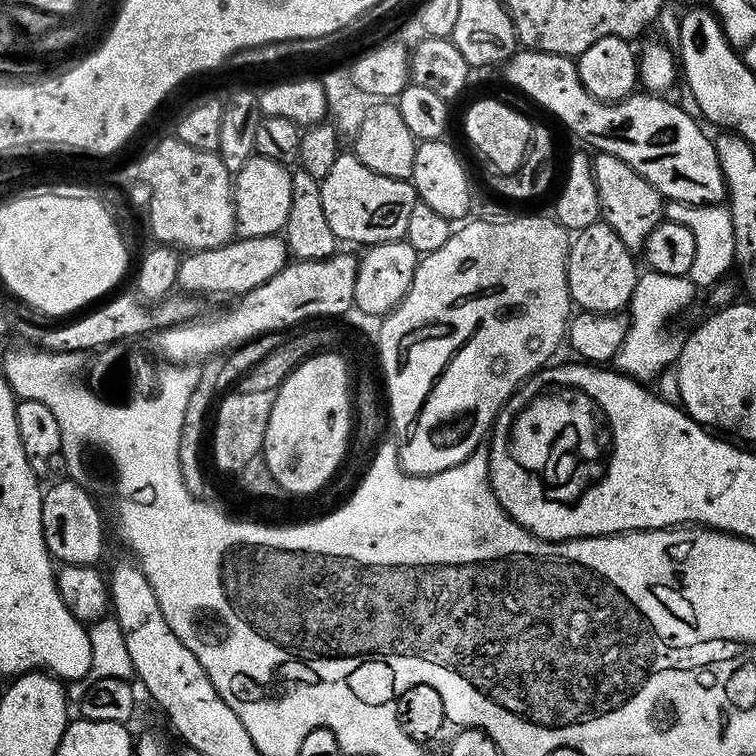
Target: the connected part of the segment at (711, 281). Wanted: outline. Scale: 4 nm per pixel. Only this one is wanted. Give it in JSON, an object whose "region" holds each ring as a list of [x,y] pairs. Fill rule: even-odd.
{"region":[[[671,201],[665,209],[665,219],[686,226],[694,235],[695,250],[693,265],[688,276],[671,276],[658,274],[651,270],[639,273],[633,294],[628,300],[627,311],[630,313],[628,332],[621,348],[614,359],[615,371],[641,382],[649,382],[664,372],[664,367],[675,365],[680,359],[681,341],[668,340],[668,323],[672,316],[684,312],[692,304],[696,296],[696,288],[691,280],[700,288],[714,285],[728,270],[733,267],[735,256],[733,220],[725,205],[684,204]]]}

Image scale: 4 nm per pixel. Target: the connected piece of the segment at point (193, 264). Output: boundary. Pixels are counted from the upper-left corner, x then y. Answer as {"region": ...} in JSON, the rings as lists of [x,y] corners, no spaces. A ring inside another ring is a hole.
{"region":[[[283,235],[233,238],[217,248],[188,252],[178,266],[176,283],[188,294],[239,298],[245,292],[262,286],[262,282],[274,278],[274,274],[278,274],[278,270],[282,270],[289,262],[290,253]]]}

